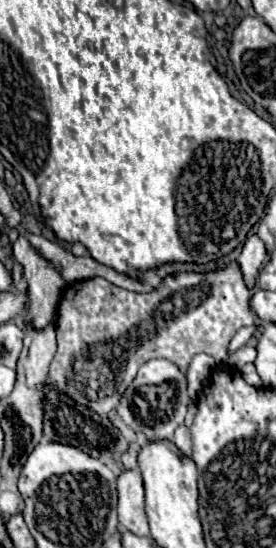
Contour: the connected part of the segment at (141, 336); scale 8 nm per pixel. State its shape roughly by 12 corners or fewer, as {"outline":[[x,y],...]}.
{"outline":[[239,264],[65,286],[51,384],[111,414],[151,358],[253,324]]}

